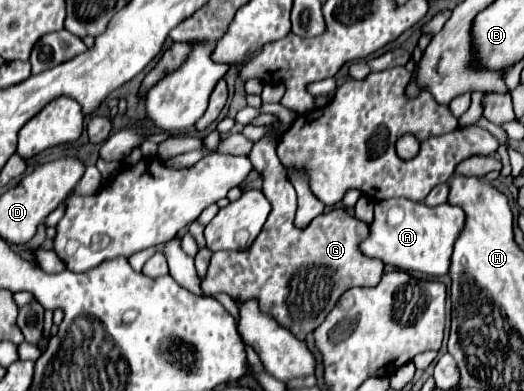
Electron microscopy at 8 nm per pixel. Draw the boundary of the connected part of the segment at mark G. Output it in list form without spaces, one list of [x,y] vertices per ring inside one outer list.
[[[275,121],[271,125],[271,131],[265,133],[259,141],[255,141],[253,149],[249,153],[253,169],[263,179],[263,189],[261,191],[265,193],[265,197],[271,201],[271,207],[273,207],[271,213],[269,213],[269,219],[267,219],[263,231],[261,231],[261,235],[251,245],[251,249],[213,253],[211,265],[209,265],[207,275],[203,279],[203,291],[205,291],[205,295],[227,293],[229,297],[239,299],[239,301],[257,299],[261,311],[271,313],[275,317],[275,321],[281,323],[285,329],[289,329],[297,339],[305,339],[307,333],[315,331],[317,325],[321,325],[325,321],[329,311],[335,307],[335,303],[339,301],[339,297],[347,289],[377,285],[381,281],[381,275],[383,275],[383,263],[377,261],[377,259],[369,259],[369,257],[359,253],[359,243],[361,243],[361,239],[365,239],[365,235],[369,235],[369,225],[355,219],[353,215],[349,215],[343,207],[335,207],[335,209],[319,215],[319,219],[315,219],[303,231],[299,231],[293,225],[295,189],[293,189],[291,181],[287,179],[285,169],[279,163],[277,153],[275,153],[275,141],[277,141],[279,135],[281,135],[281,129],[279,129],[279,123]]]

